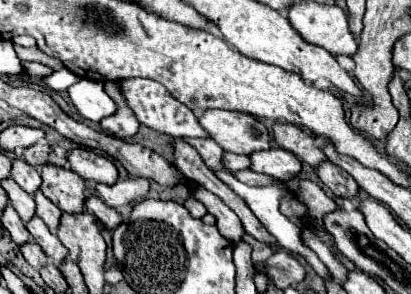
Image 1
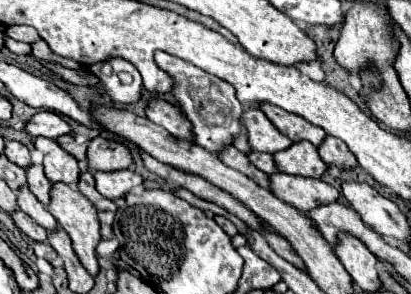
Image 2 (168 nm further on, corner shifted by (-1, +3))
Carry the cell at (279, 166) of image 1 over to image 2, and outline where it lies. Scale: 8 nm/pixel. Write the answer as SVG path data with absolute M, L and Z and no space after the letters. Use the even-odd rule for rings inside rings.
M298 141L292 147L274 153L274 159L282 173L312 177L312 179L320 179L324 171L330 167L320 159L316 147L310 141Z

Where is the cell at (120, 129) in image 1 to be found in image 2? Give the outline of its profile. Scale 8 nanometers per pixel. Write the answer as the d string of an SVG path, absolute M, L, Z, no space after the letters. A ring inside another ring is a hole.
M106 59L102 63L94 63L88 67L94 75L100 77L102 87L110 93L114 105L132 103L140 99L142 77L138 69L126 59Z

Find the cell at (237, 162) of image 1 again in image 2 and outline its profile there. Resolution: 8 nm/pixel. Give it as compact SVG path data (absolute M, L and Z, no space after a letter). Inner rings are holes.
M252 151L252 153L248 155L248 159L250 159L258 169L262 169L262 171L268 173L268 175L278 173L276 163L274 163L274 155L270 155L270 153L258 153L258 151Z

